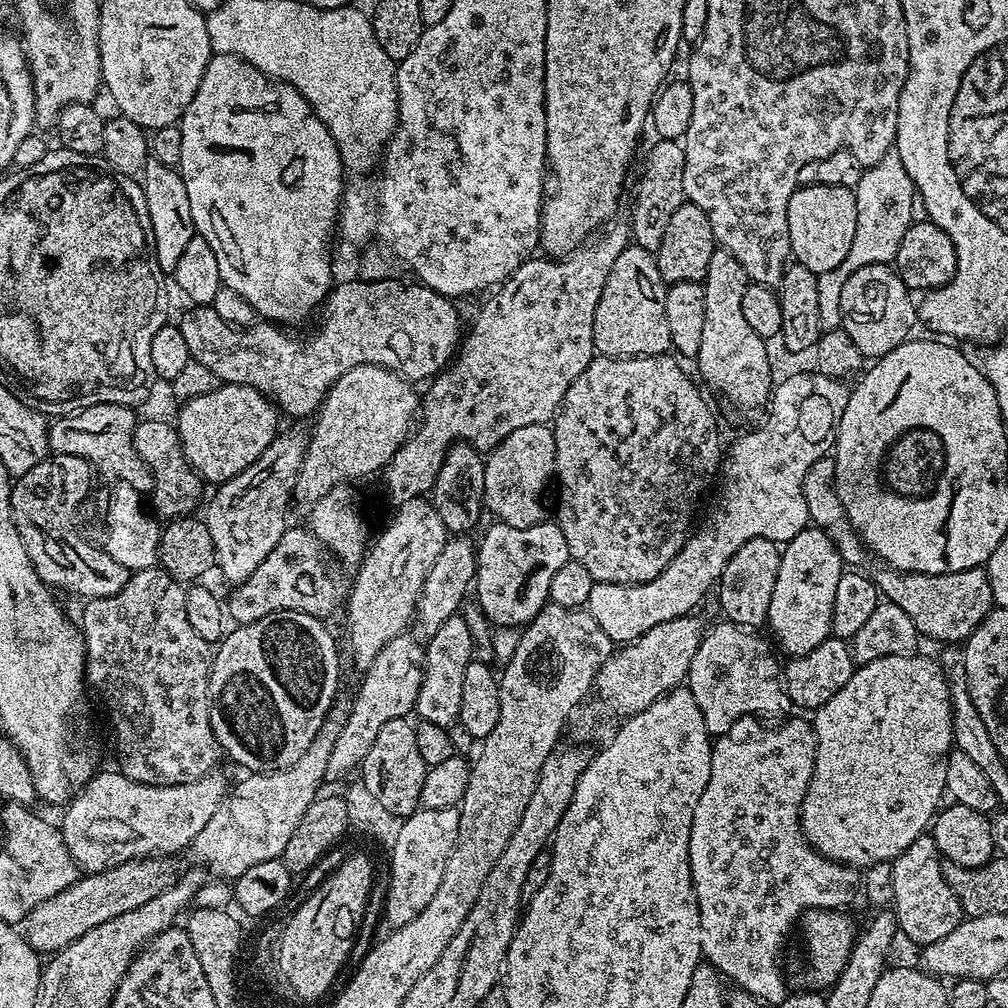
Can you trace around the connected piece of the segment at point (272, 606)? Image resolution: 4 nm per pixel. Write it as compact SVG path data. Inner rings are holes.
M289 527L282 534L278 546L274 546L274 550L270 550L270 554L266 554L266 558L262 558L258 570L254 570L254 574L250 574L250 578L246 578L241 584L237 584L231 589L232 597L226 600L227 615L231 619L233 616L237 625L258 622L258 618L266 618L275 612L305 612L311 616L323 617L324 612L328 612L332 608L332 584L328 581L327 570L324 569L323 554L325 555L320 541L307 527Z

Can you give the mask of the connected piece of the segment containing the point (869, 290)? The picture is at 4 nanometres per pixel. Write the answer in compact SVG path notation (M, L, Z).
M886 264L862 266L862 270L854 270L846 278L840 299L840 327L850 334L861 357L879 358L890 354L890 350L913 335L912 327L918 324L918 308L914 300L912 304L912 296L895 267Z

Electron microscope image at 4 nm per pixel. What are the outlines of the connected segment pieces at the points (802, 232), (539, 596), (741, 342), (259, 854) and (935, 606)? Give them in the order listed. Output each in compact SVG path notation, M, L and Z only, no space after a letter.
M806 184L797 187L790 198L788 221L790 222L790 246L795 263L806 266L806 270L817 274L834 270L840 265L842 258L846 258L846 253L850 251L850 242L854 242L854 226L858 226L855 191L842 184Z
M499 522L493 525L493 528L486 529L484 537L478 540L474 600L476 596L485 618L497 629L520 630L544 609L545 604L549 603L550 582L553 581L555 572L565 566L570 559L566 538L562 534L560 525L555 522L535 524L529 528L519 528Z
M717 247L716 253L710 258L708 277L703 280L704 293L706 294L706 319L702 329L702 346L698 363L704 380L720 392L720 396L736 412L756 412L769 403L773 393L774 379L772 380L772 364L768 361L769 345L754 329L746 323L746 317L742 315L742 294L746 294L746 286L750 283L746 270L734 254L730 254L725 248Z
M333 703L314 742L306 746L306 754L302 754L302 758L298 758L294 766L273 772L253 772L245 775L245 780L234 784L218 810L214 810L214 818L210 818L206 826L202 826L190 845L190 852L208 866L208 872L212 875L209 877L220 882L234 882L242 874L246 874L250 866L283 857L286 842L290 842L290 834L294 834L294 826L302 822L307 808L320 792L320 784L325 783L330 750L334 750L334 742L338 742L342 726L347 720L345 705Z
M879 567L874 570L871 569L870 572L871 578L876 584L877 593L887 603L899 606L910 617L910 622L914 622L917 633L921 637L929 636L932 640L944 640L940 642L948 646L959 645L967 640L968 635L978 627L986 618L986 614L992 611L994 607L990 578L983 567L958 570L957 572L939 572L938 574L930 574L929 572L900 572L897 568Z

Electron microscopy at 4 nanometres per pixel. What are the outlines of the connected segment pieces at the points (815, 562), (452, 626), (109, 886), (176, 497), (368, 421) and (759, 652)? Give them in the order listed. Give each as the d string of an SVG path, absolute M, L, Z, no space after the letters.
M807 526L797 536L783 545L780 554L780 569L774 582L774 598L770 602L768 624L776 631L780 644L788 648L788 656L804 656L811 648L816 648L829 639L832 631L832 607L834 606L834 589L842 571L842 561L835 544L822 528Z
M457 614L446 618L435 634L427 639L424 649L424 677L418 690L415 715L420 720L434 722L434 726L451 729L459 721L462 710L462 681L466 666L474 658L472 652L472 628Z
M144 859L128 860L104 872L81 875L66 890L54 894L54 898L46 898L46 902L23 921L22 931L28 945L41 954L55 954L82 938L82 934L94 926L102 926L102 922L110 922L110 918L118 918L118 914L126 914L126 910L138 910L142 902L150 902L150 898L171 888L174 883L172 864L168 861L171 859Z
M141 419L134 430L134 450L138 450L142 462L146 462L152 472L150 499L155 515L168 522L180 517L191 517L200 504L200 495L203 494L206 484L186 458L175 423Z
M363 364L346 370L337 378L335 384L328 389L324 402L315 417L316 429L312 432L312 440L307 441L304 461L296 479L295 499L315 502L321 500L328 492L347 485L348 480L356 480L359 476L368 476L371 472L379 473L385 464L394 458L394 454L404 445L422 408L421 397L414 389L413 381L404 379L397 372L391 372L377 364Z
M719 623L701 635L700 645L690 662L686 677L686 686L694 694L694 702L698 702L698 710L702 710L706 730L713 737L726 734L726 730L730 730L730 726L734 726L734 722L738 722L738 718L743 716L780 718L790 708L788 689L784 687L782 679L782 664L781 661L776 661L771 646L755 631L742 628L738 624Z

